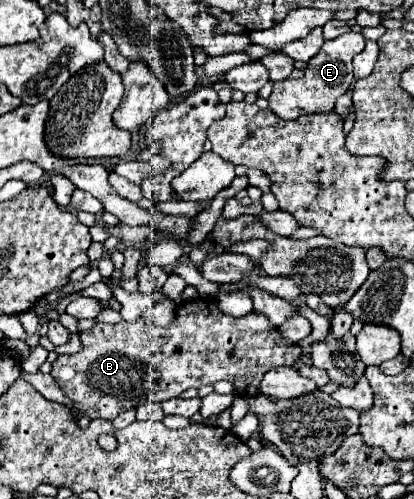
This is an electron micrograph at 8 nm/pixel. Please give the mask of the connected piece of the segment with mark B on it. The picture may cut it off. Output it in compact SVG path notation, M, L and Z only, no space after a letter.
M198 296L194 300L182 302L176 310L174 320L158 328L144 318L136 322L118 322L118 324L100 324L92 326L86 332L80 332L82 348L70 356L58 356L52 364L52 376L60 384L62 392L74 400L74 412L86 414L88 418L104 418L114 420L120 412L138 408L146 402L164 402L168 398L180 396L188 388L200 388L204 384L214 384L218 380L228 380L234 384L234 392L242 398L258 396L260 382L264 374L276 366L292 366L302 358L302 348L290 340L286 340L280 330L258 312L250 312L246 316L230 316L218 308L216 296Z

